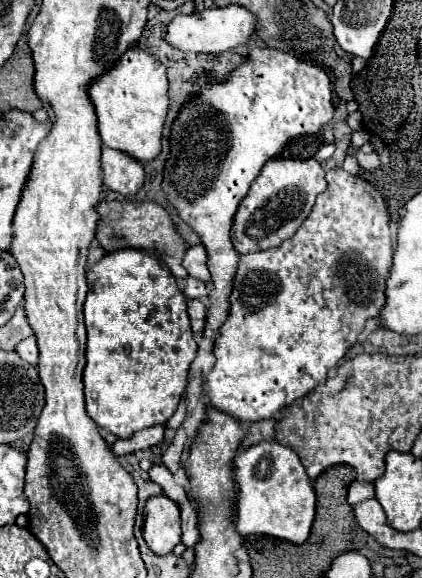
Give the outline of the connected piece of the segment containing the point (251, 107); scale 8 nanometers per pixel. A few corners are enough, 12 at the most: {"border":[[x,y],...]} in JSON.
{"border":[[250,47],[170,129],[162,191],[230,311],[230,229],[268,159],[332,121],[312,63]]}

